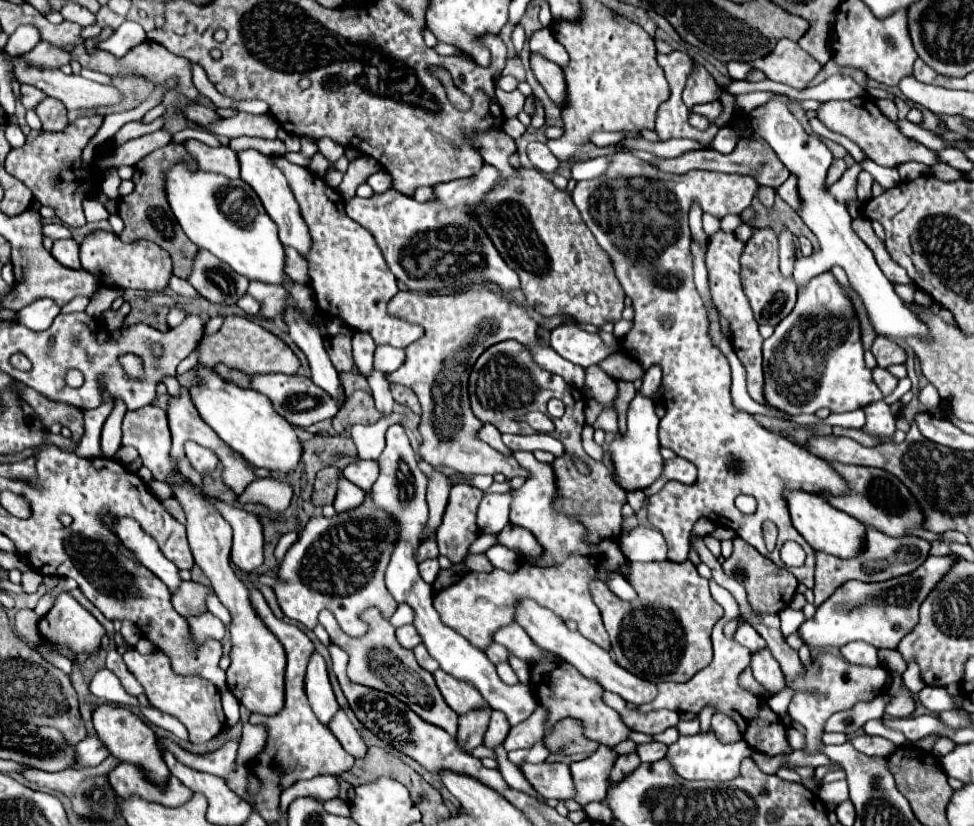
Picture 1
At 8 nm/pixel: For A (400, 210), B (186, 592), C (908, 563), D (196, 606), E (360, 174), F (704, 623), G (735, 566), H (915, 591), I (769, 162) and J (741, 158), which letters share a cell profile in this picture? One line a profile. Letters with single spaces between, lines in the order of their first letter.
A
B D
C
E
F
G
H
I J

